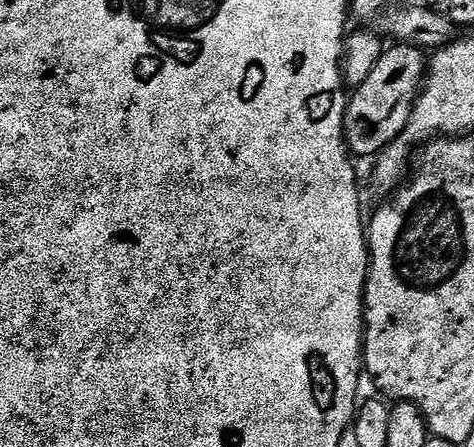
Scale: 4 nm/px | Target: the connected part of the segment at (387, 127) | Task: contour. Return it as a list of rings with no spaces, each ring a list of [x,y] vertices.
[[[395,43],[395,48],[387,47],[382,57],[376,62],[372,74],[368,74],[367,80],[353,89],[346,106],[346,147],[355,157],[377,157],[390,143],[396,139],[408,126],[410,113],[414,110],[414,103],[418,101],[418,94],[422,91],[428,71],[428,56],[420,47],[411,43]]]

